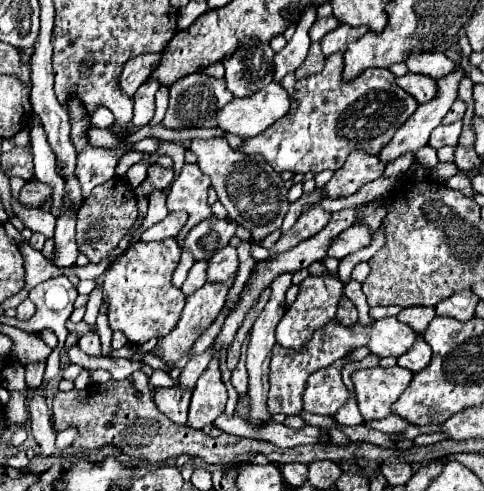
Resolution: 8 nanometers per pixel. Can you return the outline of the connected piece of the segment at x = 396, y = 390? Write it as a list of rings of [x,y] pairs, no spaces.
[[[400,366],[366,368],[352,374],[358,408],[364,420],[382,420],[392,414],[392,404],[408,388],[412,372]]]

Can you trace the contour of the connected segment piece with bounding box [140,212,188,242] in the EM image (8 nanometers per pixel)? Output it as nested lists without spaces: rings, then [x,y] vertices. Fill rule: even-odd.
[[[169,212],[169,214],[158,224],[154,224],[152,228],[148,228],[144,234],[142,234],[142,242],[152,242],[152,240],[164,240],[164,238],[170,238],[170,236],[178,236],[182,226],[186,224],[188,216],[184,212]]]

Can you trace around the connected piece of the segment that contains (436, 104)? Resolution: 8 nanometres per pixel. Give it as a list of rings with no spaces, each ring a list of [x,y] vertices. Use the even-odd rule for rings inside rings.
[[[458,66],[448,80],[438,80],[440,96],[432,100],[432,104],[422,104],[416,114],[408,118],[408,122],[396,132],[396,136],[380,150],[378,158],[384,164],[394,162],[406,152],[418,152],[422,146],[428,144],[430,132],[442,122],[446,112],[450,110],[452,102],[458,98],[458,82],[462,78],[464,70]]]

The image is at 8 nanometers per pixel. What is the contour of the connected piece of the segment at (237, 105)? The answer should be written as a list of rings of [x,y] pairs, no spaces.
[[[268,84],[248,98],[234,98],[218,112],[218,126],[240,138],[252,138],[284,118],[290,110],[290,98],[280,84]]]

